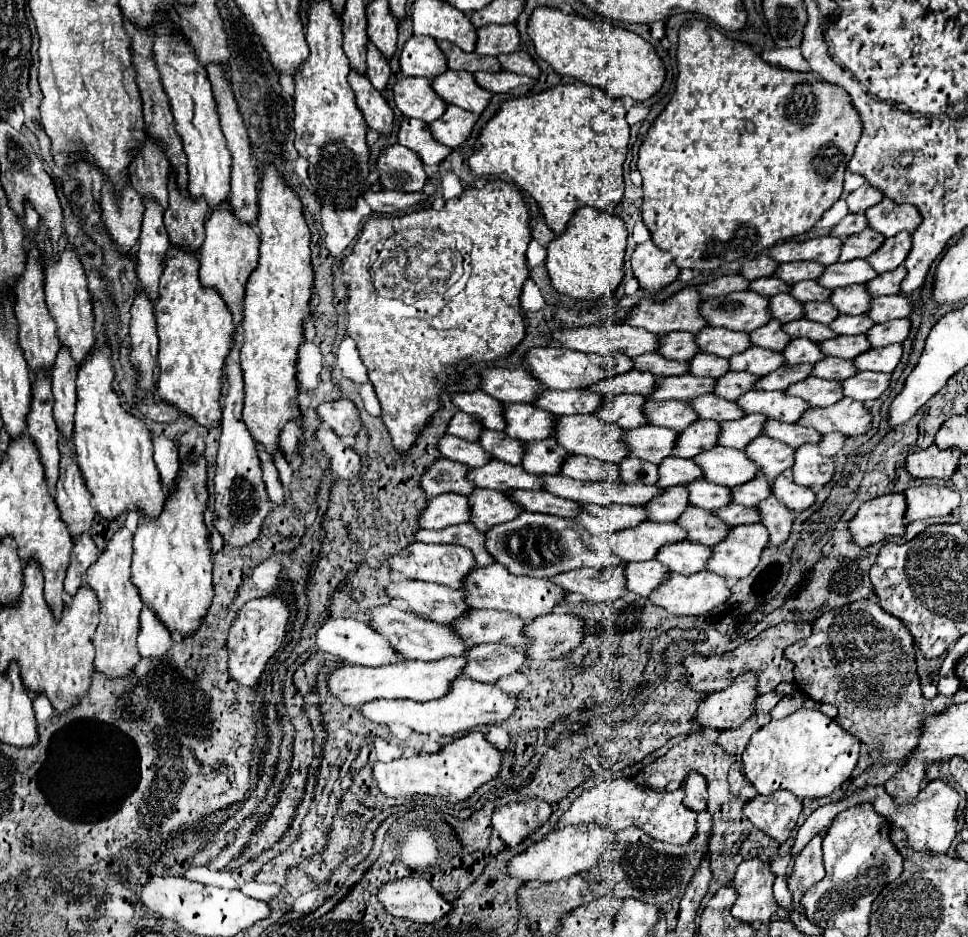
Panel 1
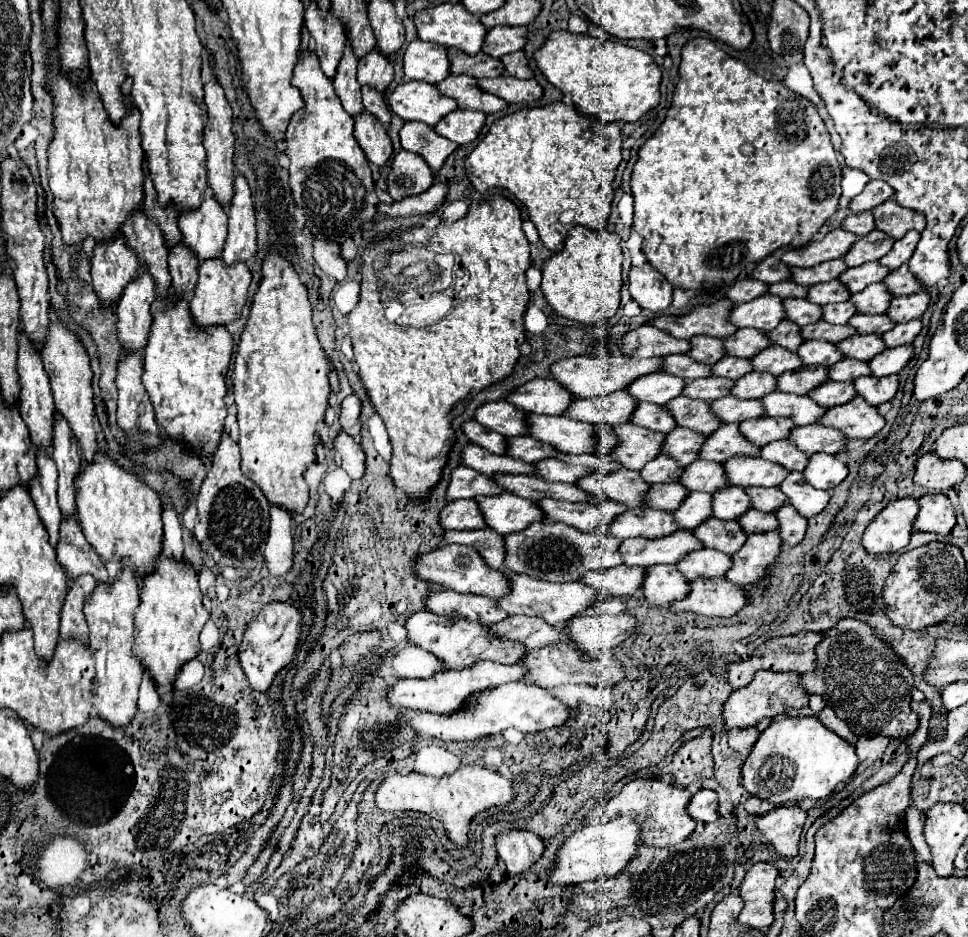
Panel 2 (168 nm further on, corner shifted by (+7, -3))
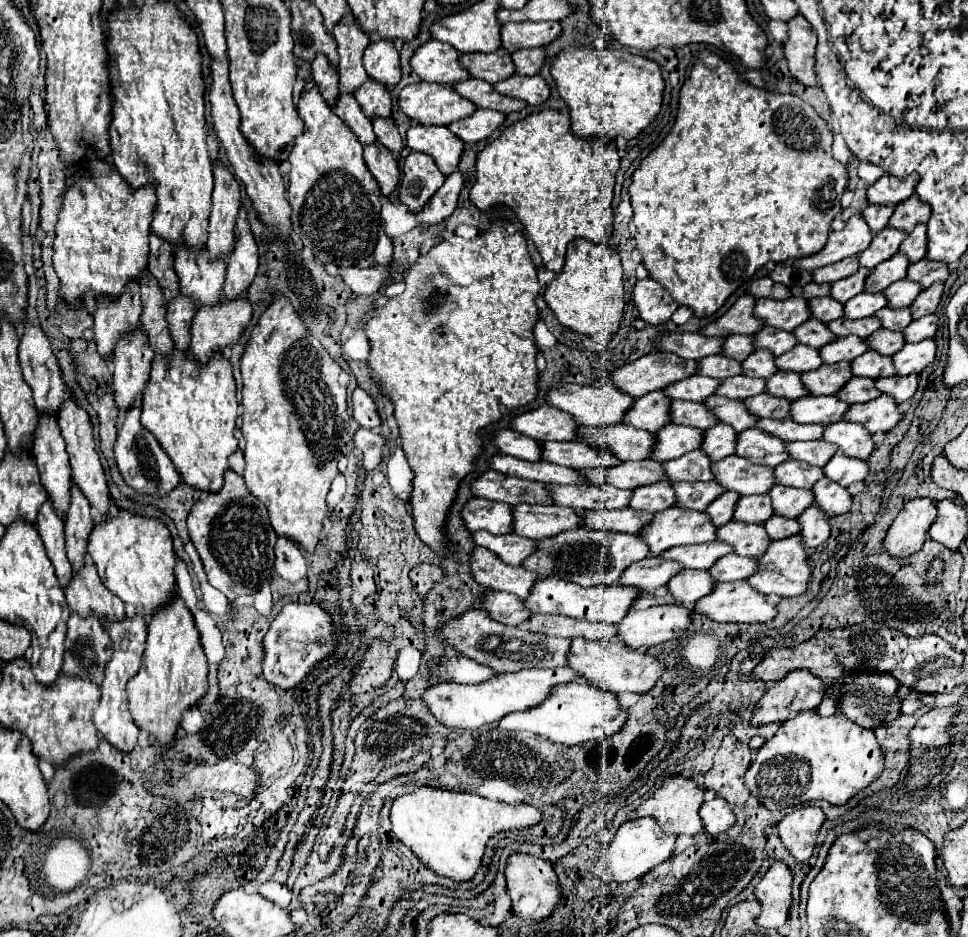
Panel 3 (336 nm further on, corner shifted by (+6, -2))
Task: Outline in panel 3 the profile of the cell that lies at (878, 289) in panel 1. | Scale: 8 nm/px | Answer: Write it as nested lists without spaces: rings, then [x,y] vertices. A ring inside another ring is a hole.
[[[923,259],[923,261],[917,261],[917,263],[913,263],[909,267],[907,279],[909,281],[917,281],[917,283],[921,283],[927,289],[935,281],[945,281],[949,277],[949,273],[951,273],[951,269],[949,269],[947,263]]]

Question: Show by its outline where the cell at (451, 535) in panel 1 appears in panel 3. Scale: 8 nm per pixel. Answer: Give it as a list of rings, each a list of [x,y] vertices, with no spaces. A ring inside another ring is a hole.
[[[487,531],[473,533],[473,539],[477,545],[491,549],[501,561],[513,566],[521,565],[533,553],[533,547],[537,547],[539,543],[535,539],[527,539],[517,533],[491,535]]]

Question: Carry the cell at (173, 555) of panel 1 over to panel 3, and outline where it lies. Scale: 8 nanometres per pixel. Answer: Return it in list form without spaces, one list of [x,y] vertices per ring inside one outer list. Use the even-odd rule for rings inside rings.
[[[177,597],[169,603],[169,607],[159,609],[149,625],[149,635],[147,635],[147,647],[143,655],[143,665],[139,673],[129,681],[129,707],[135,725],[145,731],[151,741],[159,747],[171,747],[175,743],[177,731],[181,727],[181,717],[187,709],[195,707],[207,693],[207,661],[203,655],[203,647],[199,641],[199,631],[193,623],[193,615],[185,607],[183,599]]]

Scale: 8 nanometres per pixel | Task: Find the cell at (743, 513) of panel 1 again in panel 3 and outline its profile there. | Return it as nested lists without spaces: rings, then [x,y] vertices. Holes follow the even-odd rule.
[[[773,515],[765,523],[765,529],[767,529],[771,539],[787,539],[787,537],[797,535],[801,531],[801,525],[797,523],[797,519],[787,519],[787,517],[781,517],[781,515]]]

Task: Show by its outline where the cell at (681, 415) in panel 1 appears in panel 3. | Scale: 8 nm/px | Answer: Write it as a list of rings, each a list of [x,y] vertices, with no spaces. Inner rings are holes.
[[[713,395],[711,399],[705,399],[705,405],[709,411],[717,415],[721,423],[729,423],[737,433],[757,425],[757,417],[747,411],[743,401],[733,401],[733,399]]]

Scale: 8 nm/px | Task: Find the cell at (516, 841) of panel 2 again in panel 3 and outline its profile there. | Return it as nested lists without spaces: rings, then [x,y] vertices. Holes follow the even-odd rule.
[[[511,855],[509,865],[505,869],[505,877],[507,877],[507,889],[513,901],[513,913],[517,913],[521,919],[525,921],[541,921],[547,919],[559,905],[563,899],[563,891],[559,887],[557,875],[551,867],[551,863],[539,859],[539,857],[531,857],[531,855]]]

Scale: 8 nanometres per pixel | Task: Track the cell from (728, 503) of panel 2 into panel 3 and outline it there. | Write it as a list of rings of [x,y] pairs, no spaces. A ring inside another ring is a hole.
[[[749,495],[741,497],[735,509],[735,519],[743,523],[757,523],[763,525],[771,515],[773,515],[771,499],[769,495]]]

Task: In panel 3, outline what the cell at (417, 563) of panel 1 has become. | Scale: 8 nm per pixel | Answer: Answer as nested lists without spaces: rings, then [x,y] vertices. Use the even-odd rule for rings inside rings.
[[[475,547],[471,557],[471,571],[479,585],[491,591],[507,591],[519,599],[527,599],[533,583],[543,579],[541,575],[527,571],[525,567],[513,567],[503,563],[493,551],[485,547]]]

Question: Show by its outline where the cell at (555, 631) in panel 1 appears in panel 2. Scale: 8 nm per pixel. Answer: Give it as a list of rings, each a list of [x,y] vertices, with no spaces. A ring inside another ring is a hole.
[[[630,614],[616,616],[576,616],[576,620],[568,620],[564,628],[568,628],[570,644],[576,644],[580,652],[608,652],[634,634],[636,620]]]

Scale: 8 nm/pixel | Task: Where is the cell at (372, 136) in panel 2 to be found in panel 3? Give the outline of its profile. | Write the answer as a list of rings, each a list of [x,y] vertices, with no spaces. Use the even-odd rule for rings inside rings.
[[[373,143],[369,147],[363,147],[363,159],[367,163],[367,169],[373,173],[375,181],[379,183],[381,195],[389,197],[395,187],[399,185],[399,165],[391,151],[387,151],[383,145]]]

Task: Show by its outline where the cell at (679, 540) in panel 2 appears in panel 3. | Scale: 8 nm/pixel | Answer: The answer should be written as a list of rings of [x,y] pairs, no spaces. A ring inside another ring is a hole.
[[[711,541],[711,543],[701,543],[701,545],[671,547],[669,551],[661,553],[661,557],[673,559],[689,569],[709,569],[717,559],[729,553],[733,553],[733,547],[721,541]]]

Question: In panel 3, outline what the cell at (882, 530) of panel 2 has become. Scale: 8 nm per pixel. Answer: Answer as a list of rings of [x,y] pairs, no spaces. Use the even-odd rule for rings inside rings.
[[[931,499],[909,501],[893,521],[891,529],[887,531],[885,549],[889,551],[889,555],[909,557],[917,553],[923,547],[935,517],[937,517],[935,501]]]

